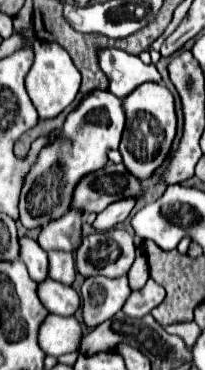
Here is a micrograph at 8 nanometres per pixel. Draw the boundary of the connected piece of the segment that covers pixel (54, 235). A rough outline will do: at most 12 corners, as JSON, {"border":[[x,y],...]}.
{"border":[[66,212],[40,228],[44,250],[74,252],[82,242],[82,214]]}

